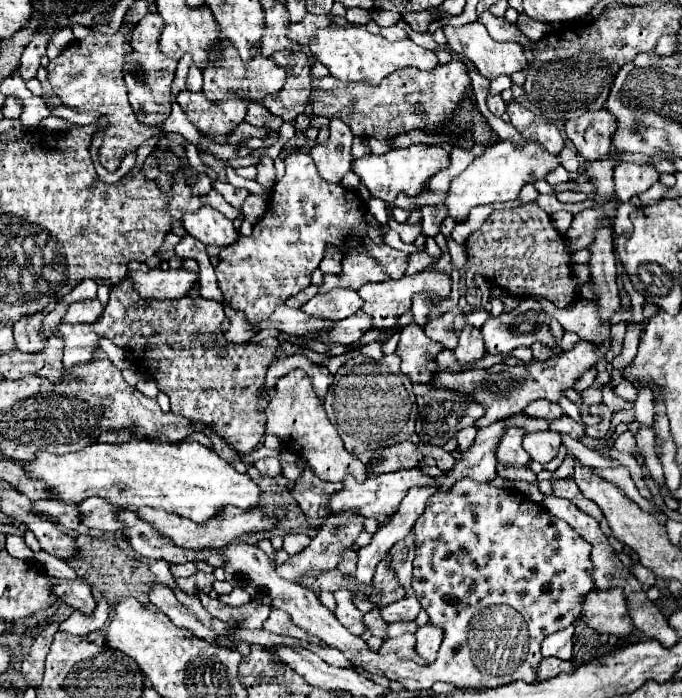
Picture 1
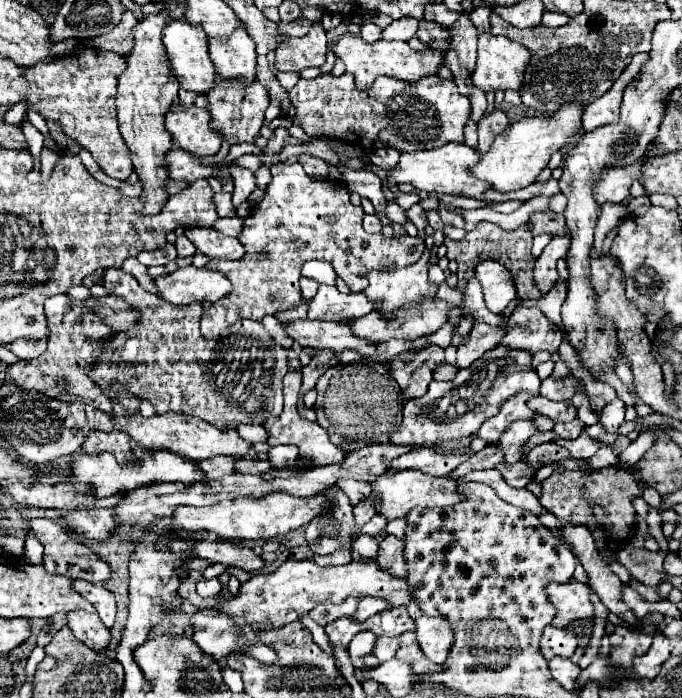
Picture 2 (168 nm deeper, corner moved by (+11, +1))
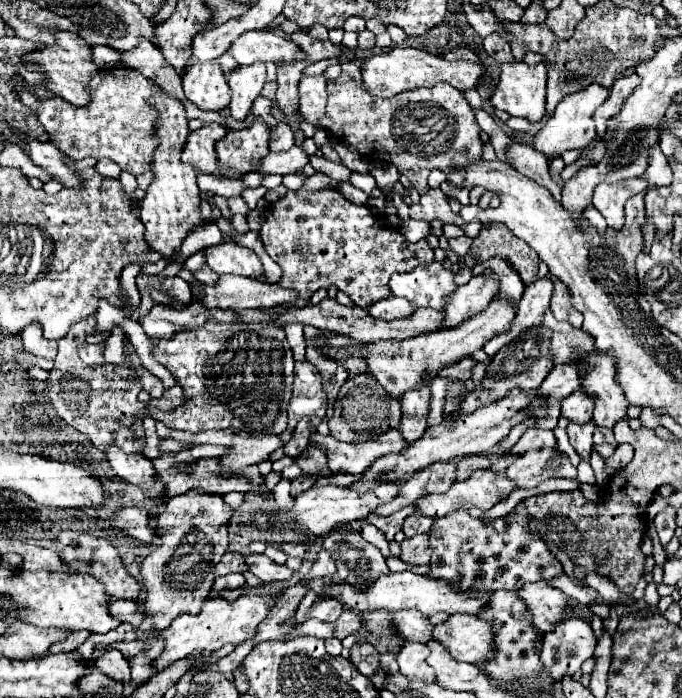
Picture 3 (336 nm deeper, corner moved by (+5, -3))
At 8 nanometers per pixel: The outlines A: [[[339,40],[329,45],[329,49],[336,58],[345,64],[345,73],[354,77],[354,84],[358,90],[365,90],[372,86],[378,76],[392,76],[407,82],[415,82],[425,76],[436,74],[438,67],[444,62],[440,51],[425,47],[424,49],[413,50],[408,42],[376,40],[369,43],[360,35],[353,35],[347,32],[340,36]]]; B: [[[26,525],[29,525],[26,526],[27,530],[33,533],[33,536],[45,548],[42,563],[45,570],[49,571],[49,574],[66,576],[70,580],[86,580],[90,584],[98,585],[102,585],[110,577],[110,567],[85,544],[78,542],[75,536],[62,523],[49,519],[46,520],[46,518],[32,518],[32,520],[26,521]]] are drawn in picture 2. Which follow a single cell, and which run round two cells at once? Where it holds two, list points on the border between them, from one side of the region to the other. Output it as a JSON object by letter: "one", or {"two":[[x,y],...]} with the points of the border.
{"A":"one","B":"one"}

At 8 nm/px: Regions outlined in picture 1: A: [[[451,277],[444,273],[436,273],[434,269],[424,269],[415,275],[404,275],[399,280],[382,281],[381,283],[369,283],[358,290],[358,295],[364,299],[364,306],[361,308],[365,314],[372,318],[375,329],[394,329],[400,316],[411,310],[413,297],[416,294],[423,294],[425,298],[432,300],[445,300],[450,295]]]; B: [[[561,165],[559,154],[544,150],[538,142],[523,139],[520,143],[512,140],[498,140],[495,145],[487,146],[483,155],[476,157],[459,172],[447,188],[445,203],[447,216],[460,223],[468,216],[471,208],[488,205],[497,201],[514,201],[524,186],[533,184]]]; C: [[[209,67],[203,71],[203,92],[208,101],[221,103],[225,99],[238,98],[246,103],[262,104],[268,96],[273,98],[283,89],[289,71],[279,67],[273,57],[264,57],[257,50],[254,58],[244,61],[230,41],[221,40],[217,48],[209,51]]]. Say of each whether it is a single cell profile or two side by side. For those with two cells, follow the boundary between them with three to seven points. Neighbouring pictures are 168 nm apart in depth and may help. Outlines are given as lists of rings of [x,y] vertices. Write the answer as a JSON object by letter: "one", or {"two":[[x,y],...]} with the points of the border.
{"A":"one","B":"one","C":"one"}

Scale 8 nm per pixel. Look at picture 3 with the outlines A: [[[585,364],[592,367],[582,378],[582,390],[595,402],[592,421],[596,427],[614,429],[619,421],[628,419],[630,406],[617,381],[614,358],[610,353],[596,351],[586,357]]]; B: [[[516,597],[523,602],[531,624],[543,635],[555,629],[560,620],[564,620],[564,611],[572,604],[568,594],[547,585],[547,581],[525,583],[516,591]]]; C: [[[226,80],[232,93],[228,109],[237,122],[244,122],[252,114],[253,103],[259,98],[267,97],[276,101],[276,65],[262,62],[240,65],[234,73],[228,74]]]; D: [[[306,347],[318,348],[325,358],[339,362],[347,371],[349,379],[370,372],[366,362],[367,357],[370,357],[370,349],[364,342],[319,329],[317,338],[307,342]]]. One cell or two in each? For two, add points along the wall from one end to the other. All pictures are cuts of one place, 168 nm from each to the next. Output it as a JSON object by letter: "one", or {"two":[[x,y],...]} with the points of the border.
{"A":"one","B":"one","C":{"two":[[267,64],[265,66],[265,80],[260,92],[261,96]]},"D":"one"}

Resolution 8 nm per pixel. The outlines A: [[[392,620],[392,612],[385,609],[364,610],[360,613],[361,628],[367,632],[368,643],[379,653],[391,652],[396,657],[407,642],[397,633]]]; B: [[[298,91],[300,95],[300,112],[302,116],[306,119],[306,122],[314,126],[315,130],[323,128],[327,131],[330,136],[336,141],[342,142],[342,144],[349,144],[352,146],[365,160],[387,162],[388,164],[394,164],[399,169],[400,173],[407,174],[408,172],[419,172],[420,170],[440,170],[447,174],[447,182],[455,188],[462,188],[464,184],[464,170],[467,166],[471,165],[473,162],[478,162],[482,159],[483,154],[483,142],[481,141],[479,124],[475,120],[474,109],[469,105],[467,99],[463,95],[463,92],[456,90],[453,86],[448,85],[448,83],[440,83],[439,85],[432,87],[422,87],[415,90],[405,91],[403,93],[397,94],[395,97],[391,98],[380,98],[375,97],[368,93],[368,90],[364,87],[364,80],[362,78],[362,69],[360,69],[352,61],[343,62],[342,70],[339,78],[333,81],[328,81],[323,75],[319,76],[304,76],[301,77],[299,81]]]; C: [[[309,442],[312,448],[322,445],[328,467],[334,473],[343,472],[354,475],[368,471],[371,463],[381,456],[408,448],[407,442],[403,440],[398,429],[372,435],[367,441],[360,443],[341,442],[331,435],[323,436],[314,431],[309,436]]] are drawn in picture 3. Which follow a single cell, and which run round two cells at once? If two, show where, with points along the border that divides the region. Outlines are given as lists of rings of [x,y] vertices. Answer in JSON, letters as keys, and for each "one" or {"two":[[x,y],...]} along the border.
{"A":"one","B":{"two":[[328,81],[325,87],[327,92],[325,112],[319,121],[321,127]]},"C":"one"}

